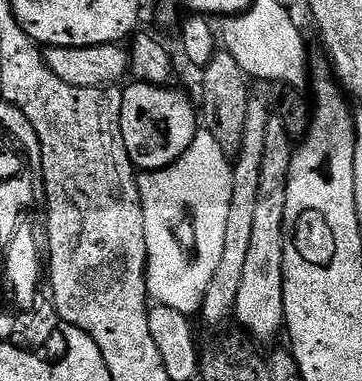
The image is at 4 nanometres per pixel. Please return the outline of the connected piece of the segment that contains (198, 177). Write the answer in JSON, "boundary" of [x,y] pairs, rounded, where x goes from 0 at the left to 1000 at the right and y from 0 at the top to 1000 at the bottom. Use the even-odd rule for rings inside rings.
{"boundary":[[[547,341],[522,391],[481,430],[381,470],[406,635],[401,738],[425,801],[472,803],[525,835],[552,822],[561,772],[572,772],[572,748],[616,669],[641,465],[635,412],[616,404],[577,346]]]}

